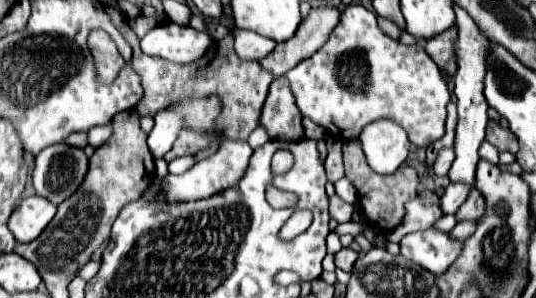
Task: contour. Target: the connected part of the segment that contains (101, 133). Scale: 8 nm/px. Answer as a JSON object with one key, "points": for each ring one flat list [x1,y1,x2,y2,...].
{"points":[[107,125,107,127,95,127,95,129,91,129,89,133,87,133,87,143,91,145,91,147,99,147,101,143,105,143,107,141,107,131,105,129,111,129,111,125]]}

